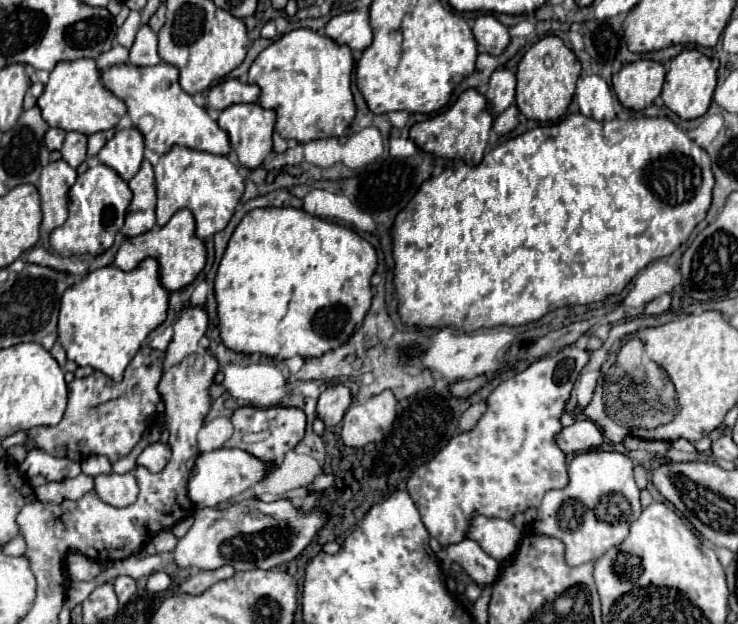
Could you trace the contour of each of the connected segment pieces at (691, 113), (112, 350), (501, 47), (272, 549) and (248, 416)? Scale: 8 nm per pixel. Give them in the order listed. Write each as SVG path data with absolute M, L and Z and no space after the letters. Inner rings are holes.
M683 50L677 58L671 60L671 68L665 76L661 98L663 98L665 106L671 112L675 112L679 118L693 120L693 118L703 116L709 110L715 84L717 84L717 72L715 72L711 60L707 56L703 56L699 50Z
M145 258L133 272L123 272L117 266L105 266L87 274L79 284L65 290L61 298L59 312L59 344L65 348L67 358L77 366L91 366L93 370L103 372L113 382L123 378L123 370L133 360L145 338L151 330L165 322L169 308L169 292L161 286L159 262L155 258Z
M483 14L473 24L473 36L477 44L491 56L499 56L509 46L509 30L495 16Z
M249 498L235 502L225 510L201 508L195 512L195 522L189 532L177 542L173 562L177 568L199 570L217 570L225 564L231 564L235 570L269 570L297 558L323 524L325 516L321 516L321 512L303 514L293 508L289 500L265 504Z
M245 406L245 408L235 410L231 420L235 426L231 446L249 452L257 460L269 462L271 464L269 472L273 472L283 462L283 456L289 450L293 450L305 434L305 414L299 408L281 408L281 406L253 408L253 406Z

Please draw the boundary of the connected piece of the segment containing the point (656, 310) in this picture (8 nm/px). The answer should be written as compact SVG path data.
M663 294L663 296L659 296L659 298L655 298L655 300L651 300L651 302L647 304L645 314L649 314L649 316L663 314L663 312L669 310L669 304L671 304L671 296L669 296L669 294Z

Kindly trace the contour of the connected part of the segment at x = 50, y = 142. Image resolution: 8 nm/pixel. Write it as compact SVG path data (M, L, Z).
M51 128L45 134L45 146L49 150L59 150L63 146L63 140L65 140L65 130L61 130L61 128Z

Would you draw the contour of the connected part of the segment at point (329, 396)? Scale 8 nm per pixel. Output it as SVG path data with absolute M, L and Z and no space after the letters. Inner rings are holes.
M337 384L329 386L321 392L317 402L317 418L325 422L325 426L337 426L343 420L345 410L351 406L351 392L347 386Z

